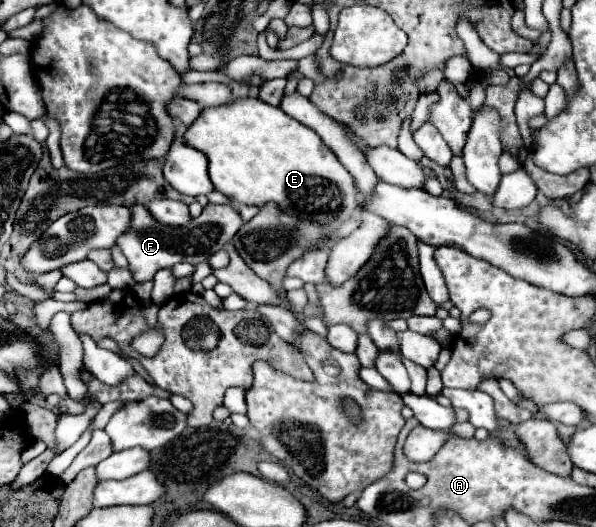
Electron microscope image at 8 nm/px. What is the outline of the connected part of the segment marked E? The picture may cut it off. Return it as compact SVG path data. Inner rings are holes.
M236 99L230 105L206 107L198 121L186 131L186 143L206 153L210 161L210 179L214 187L228 199L244 205L266 205L276 203L284 213L300 217L302 221L314 221L318 225L330 225L346 221L358 209L356 187L350 173L342 167L334 151L310 127L294 121L294 117L282 113L280 107L268 105L260 99Z

